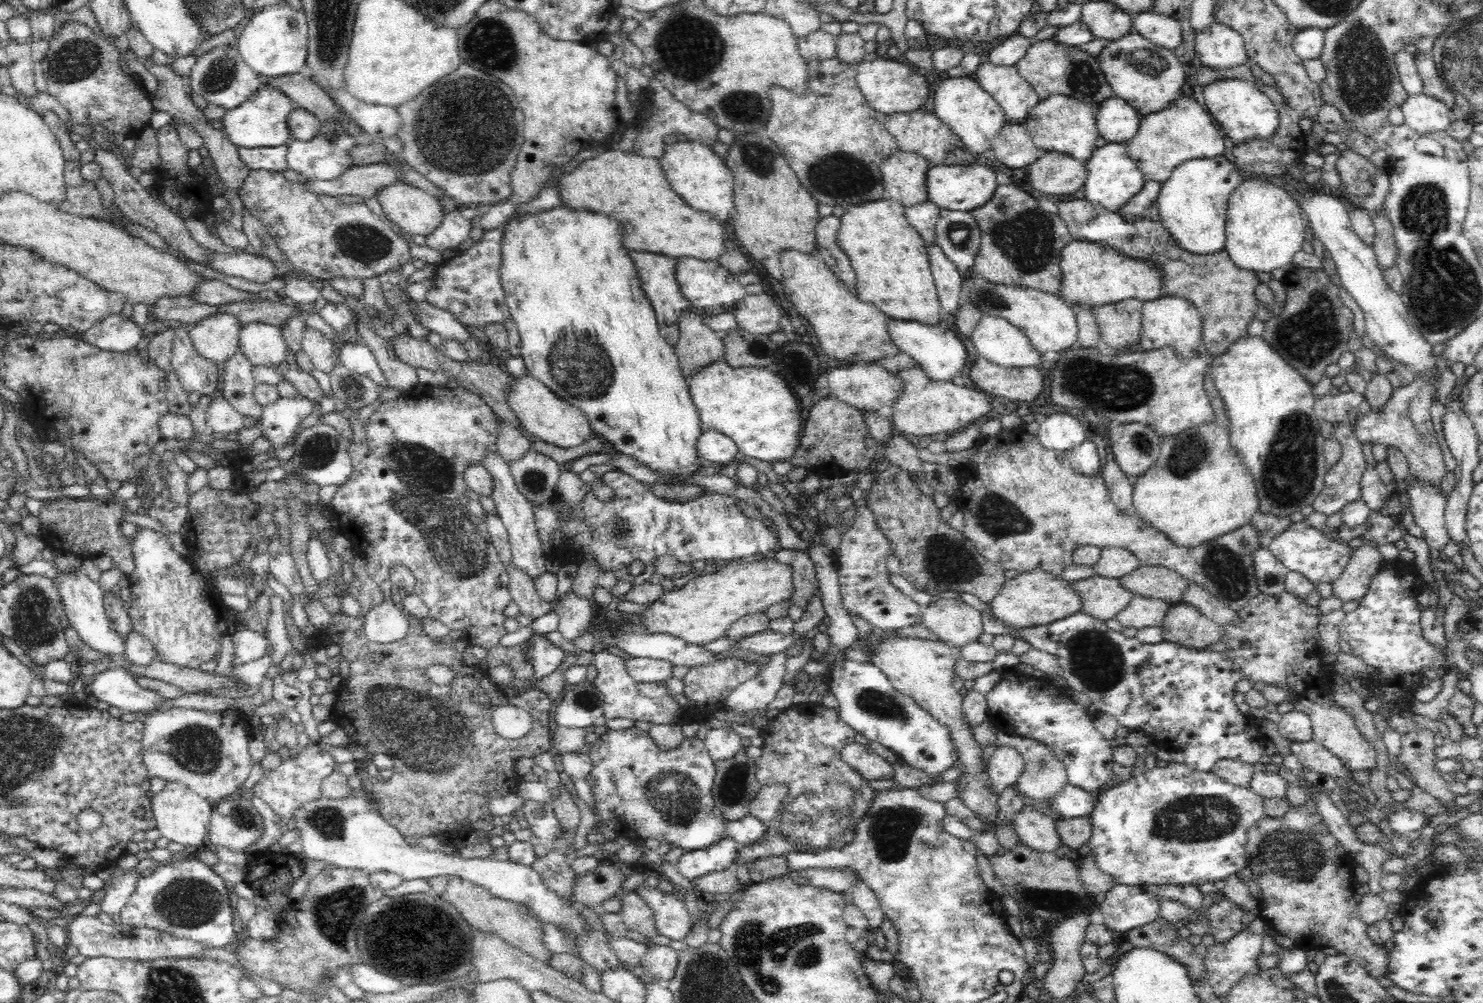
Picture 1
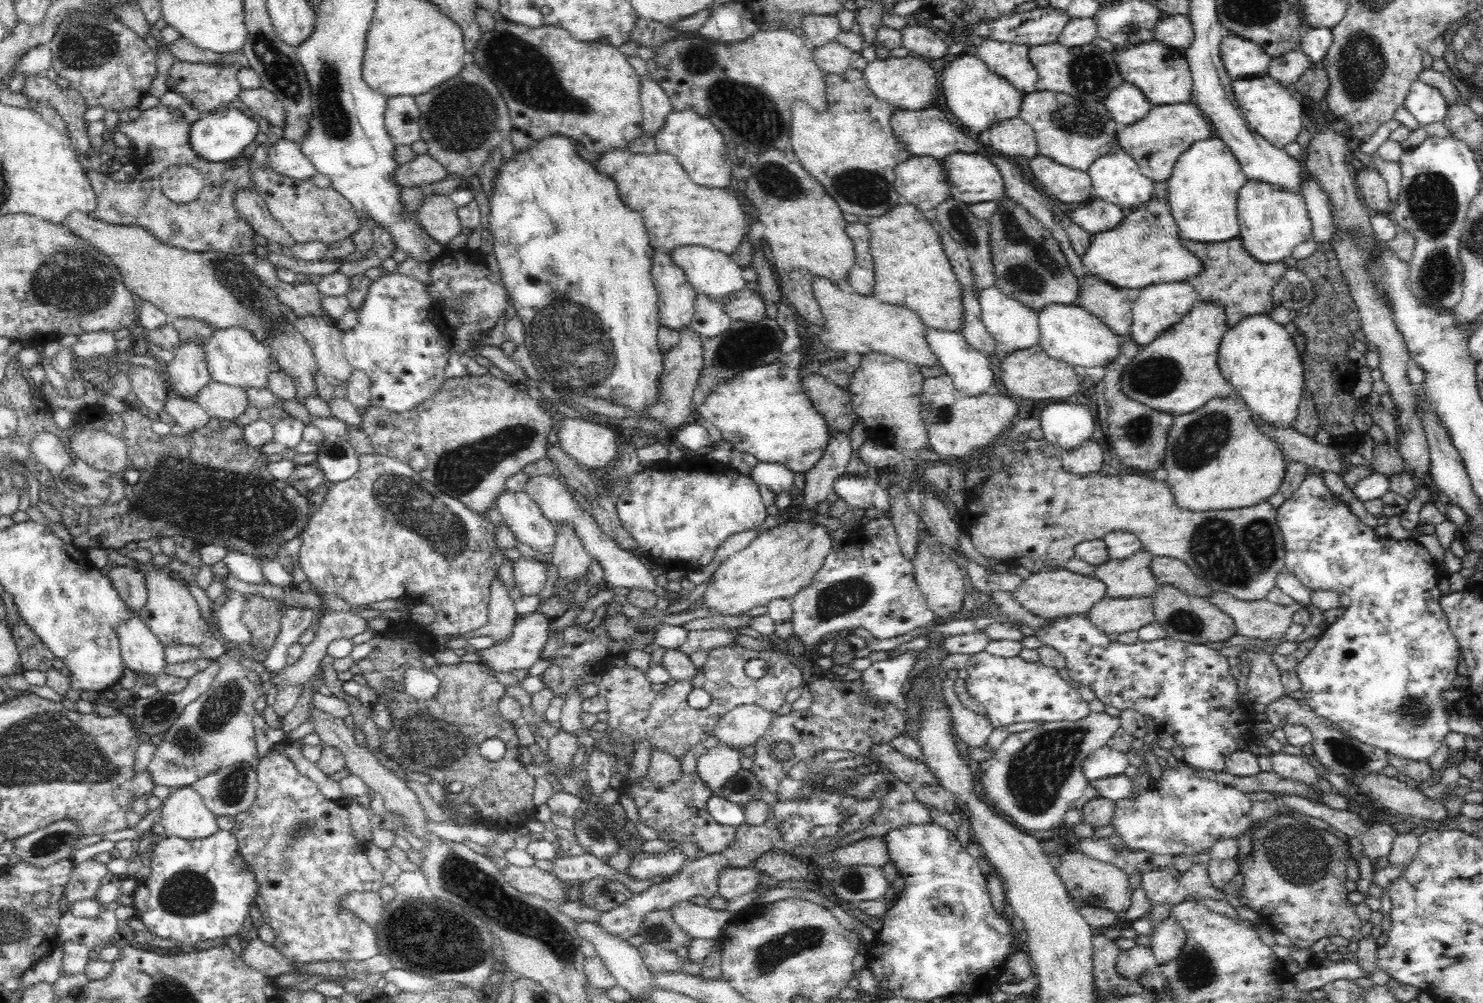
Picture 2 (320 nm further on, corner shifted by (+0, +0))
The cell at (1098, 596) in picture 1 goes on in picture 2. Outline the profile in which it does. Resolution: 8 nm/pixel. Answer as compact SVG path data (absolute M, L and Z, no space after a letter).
M1140 550L1123 561L1108 559L1094 568L1090 574L1105 584L1105 596L1113 598L1136 598L1150 596L1156 586L1152 576L1152 554Z

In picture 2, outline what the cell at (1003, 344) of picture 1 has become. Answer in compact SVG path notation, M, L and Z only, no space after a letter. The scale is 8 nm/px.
M995 284L980 291L978 295L981 308L981 322L984 322L985 329L997 341L998 348L1005 350L1006 354L1009 355L1018 349L1027 349L1039 344L1040 328L1036 311L1028 308L1024 303L1010 298Z

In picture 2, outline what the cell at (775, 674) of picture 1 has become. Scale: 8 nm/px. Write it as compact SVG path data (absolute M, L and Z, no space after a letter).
M741 705L722 716L715 729L720 744L738 751L756 747L758 740L768 731L774 718L772 711L756 705Z

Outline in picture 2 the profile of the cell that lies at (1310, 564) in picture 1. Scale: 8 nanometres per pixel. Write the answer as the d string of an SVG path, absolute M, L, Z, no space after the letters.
M1321 475L1308 476L1300 483L1300 486L1277 508L1276 522L1282 532L1285 552L1285 570L1295 574L1298 580L1311 591L1334 591L1348 594L1351 598L1349 606L1345 608L1343 615L1330 623L1319 635L1314 648L1295 667L1297 676L1301 681L1301 691L1304 701L1314 713L1332 722L1334 726L1344 730L1361 742L1374 746L1376 749L1384 750L1389 755L1395 755L1407 760L1423 762L1428 761L1436 751L1442 747L1446 736L1451 732L1449 728L1449 712L1454 705L1442 698L1445 690L1453 690L1454 680L1460 674L1456 672L1460 662L1461 648L1451 631L1448 619L1440 606L1440 599L1444 592L1438 589L1438 581L1441 577L1439 563L1432 558L1430 552L1418 543L1414 538L1394 540L1389 536L1376 534L1375 529L1368 527L1360 518L1352 513L1350 507L1338 496L1329 490Z

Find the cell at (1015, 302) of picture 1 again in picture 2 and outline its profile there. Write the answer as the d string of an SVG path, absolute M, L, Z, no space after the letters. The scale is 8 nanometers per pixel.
M1048 304L1036 311L1036 314L1039 319L1040 348L1044 354L1052 358L1068 365L1084 366L1089 370L1097 364L1106 366L1120 354L1122 338L1105 326L1100 318L1095 317L1079 304L1070 306Z

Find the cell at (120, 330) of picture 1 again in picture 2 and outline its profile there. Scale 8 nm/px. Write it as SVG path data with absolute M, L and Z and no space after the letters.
M90 332L78 338L78 342L71 346L71 352L76 360L90 362L93 357L107 357L117 350L117 344L112 332Z

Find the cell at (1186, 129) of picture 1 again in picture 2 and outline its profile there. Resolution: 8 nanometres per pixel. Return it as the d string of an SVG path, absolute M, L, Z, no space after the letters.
M1190 102L1175 105L1153 105L1148 114L1138 122L1121 128L1118 134L1119 146L1122 146L1138 163L1140 170L1155 182L1167 181L1170 178L1178 157L1198 141L1208 140L1212 136L1210 124L1205 114Z

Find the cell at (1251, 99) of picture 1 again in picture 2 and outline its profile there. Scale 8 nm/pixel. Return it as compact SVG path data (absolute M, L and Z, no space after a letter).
M1268 74L1236 79L1233 81L1233 92L1253 132L1280 149L1289 142L1297 142L1303 126L1302 112L1305 110L1305 102L1302 99Z

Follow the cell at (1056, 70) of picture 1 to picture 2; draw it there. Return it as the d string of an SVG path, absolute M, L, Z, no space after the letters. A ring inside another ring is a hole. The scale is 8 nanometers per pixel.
M1053 42L1030 47L1028 56L1030 63L1037 72L1036 88L1038 91L1049 90L1054 93L1066 93L1083 101L1104 102L1111 90L1120 86L1124 79L1120 69L1114 61L1114 50L1096 48L1096 43L1088 43L1082 46L1068 48L1062 44ZM1098 52L1100 52L1100 66L1098 66Z

